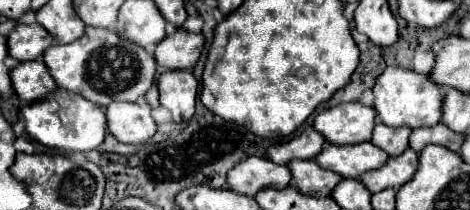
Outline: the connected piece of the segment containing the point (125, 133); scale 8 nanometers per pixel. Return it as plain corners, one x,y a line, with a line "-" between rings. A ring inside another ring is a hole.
112,102
106,108
108,132
124,144
142,144
156,132
150,106
144,102

